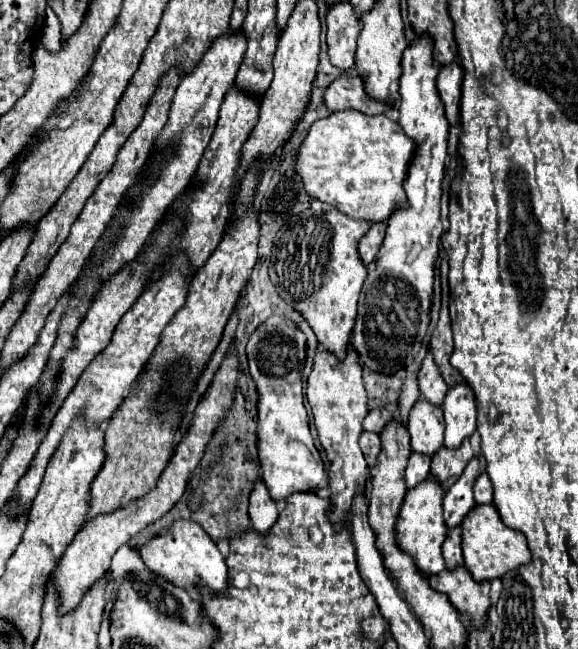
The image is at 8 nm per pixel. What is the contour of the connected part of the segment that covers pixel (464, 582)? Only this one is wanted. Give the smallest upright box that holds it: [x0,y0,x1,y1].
[428,567,490,625]

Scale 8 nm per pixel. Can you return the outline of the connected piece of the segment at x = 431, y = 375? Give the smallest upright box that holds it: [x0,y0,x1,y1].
[418,351,448,405]

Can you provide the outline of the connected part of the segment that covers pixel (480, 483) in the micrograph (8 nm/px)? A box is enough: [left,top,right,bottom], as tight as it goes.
[474,473,494,503]

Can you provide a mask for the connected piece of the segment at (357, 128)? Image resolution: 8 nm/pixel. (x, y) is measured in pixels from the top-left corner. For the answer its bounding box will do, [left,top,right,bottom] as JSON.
[298,75,414,223]

